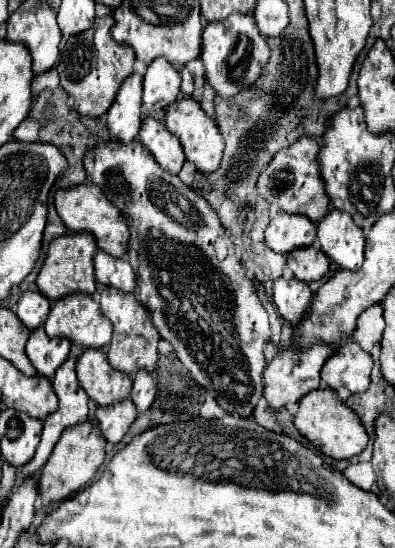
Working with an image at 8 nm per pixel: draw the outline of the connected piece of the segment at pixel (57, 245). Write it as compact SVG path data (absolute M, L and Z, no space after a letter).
M73 232L73 234L63 234L53 238L47 250L47 258L43 260L41 272L37 276L37 288L41 290L41 294L47 296L51 302L73 292L93 294L95 292L93 252L97 252L97 246L93 236L89 236L89 232Z

